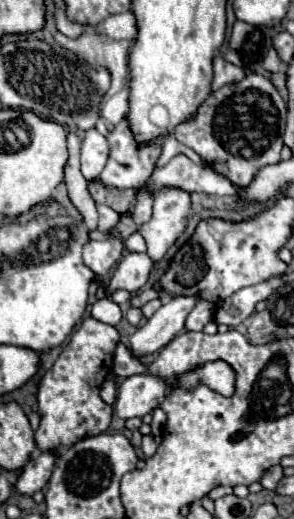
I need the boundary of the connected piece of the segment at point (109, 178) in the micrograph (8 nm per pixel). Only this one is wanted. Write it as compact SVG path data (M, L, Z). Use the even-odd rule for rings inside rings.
M124 118L120 124L116 124L112 128L112 132L108 132L108 142L110 142L110 156L108 156L108 164L100 174L100 182L104 186L110 188L132 188L132 190L140 190L142 184L152 176L154 172L154 164L160 156L160 144L152 142L152 144L140 144L128 124L128 118Z

